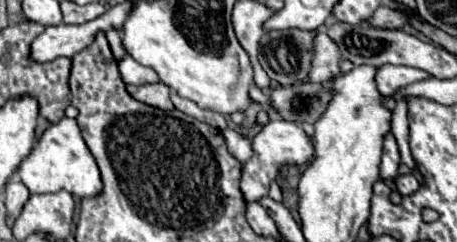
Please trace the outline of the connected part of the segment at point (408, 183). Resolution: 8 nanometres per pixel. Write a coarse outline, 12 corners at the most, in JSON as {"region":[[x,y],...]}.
{"region":[[399,175],[395,185],[401,195],[419,189],[415,175]]}

